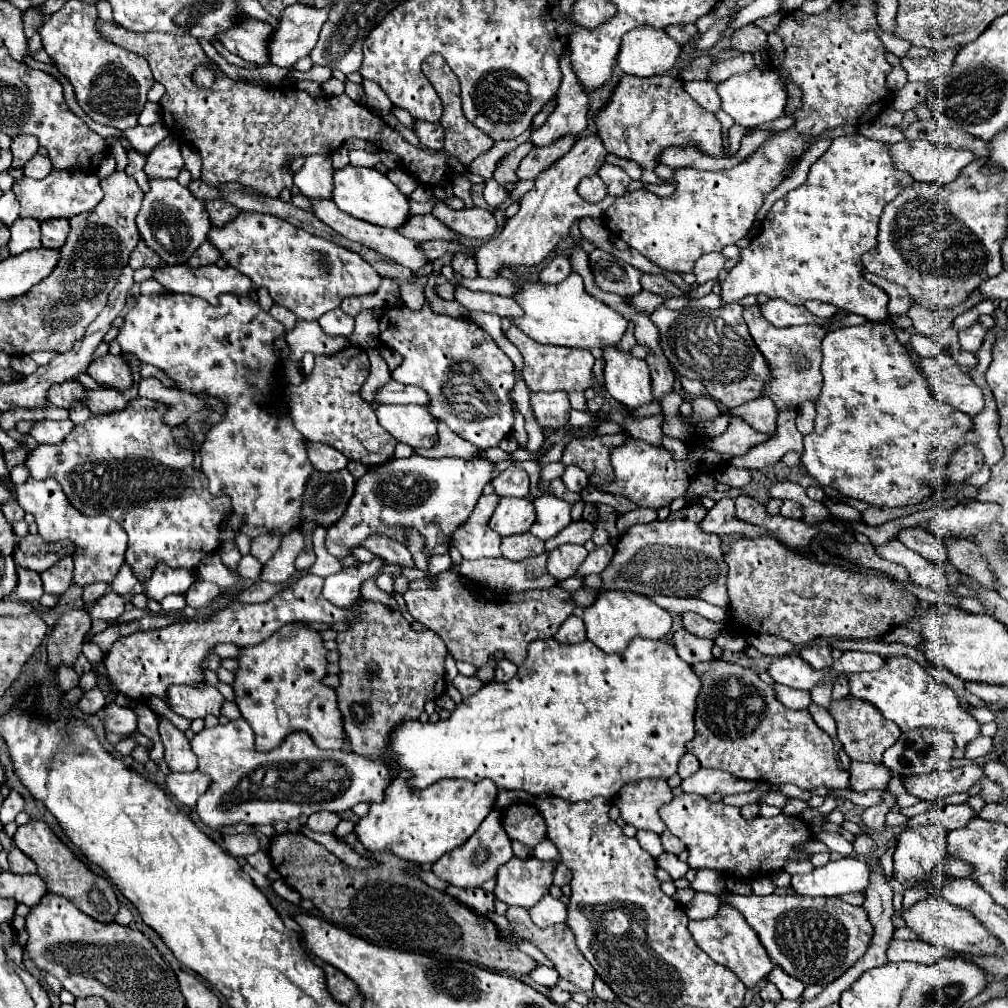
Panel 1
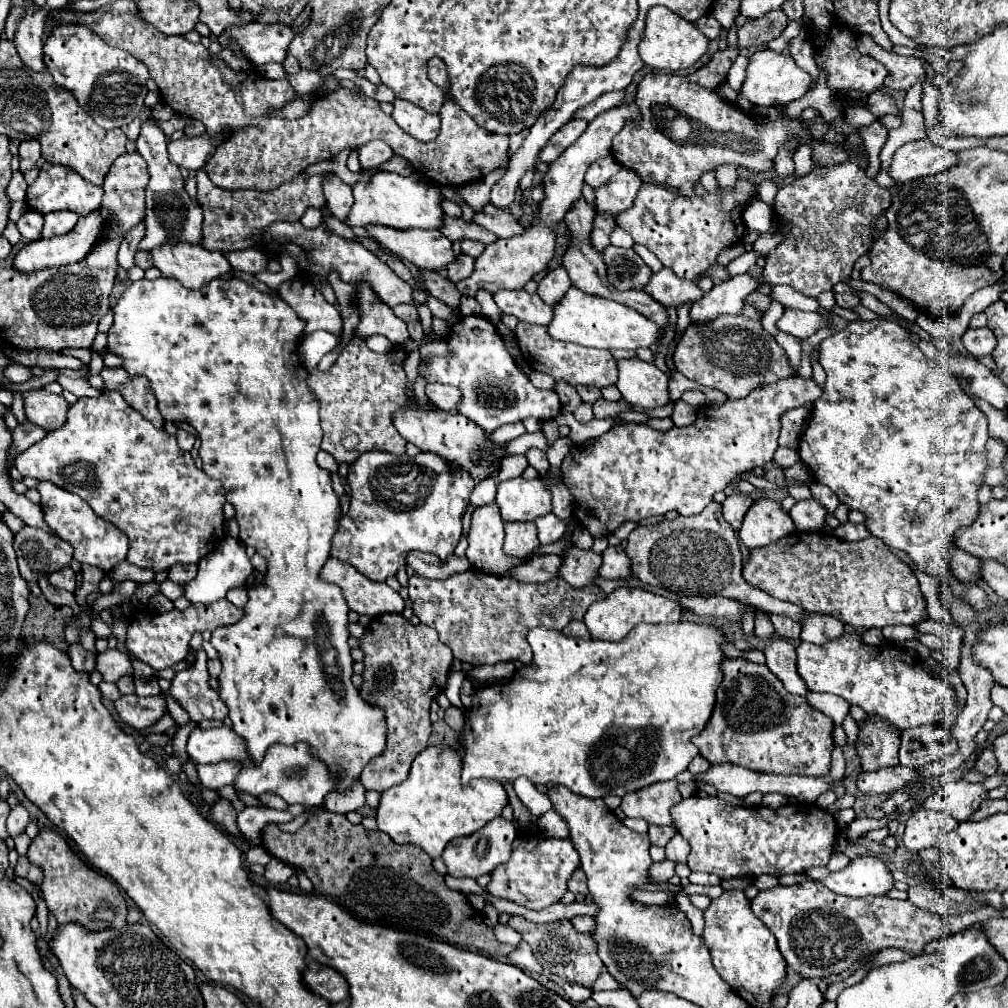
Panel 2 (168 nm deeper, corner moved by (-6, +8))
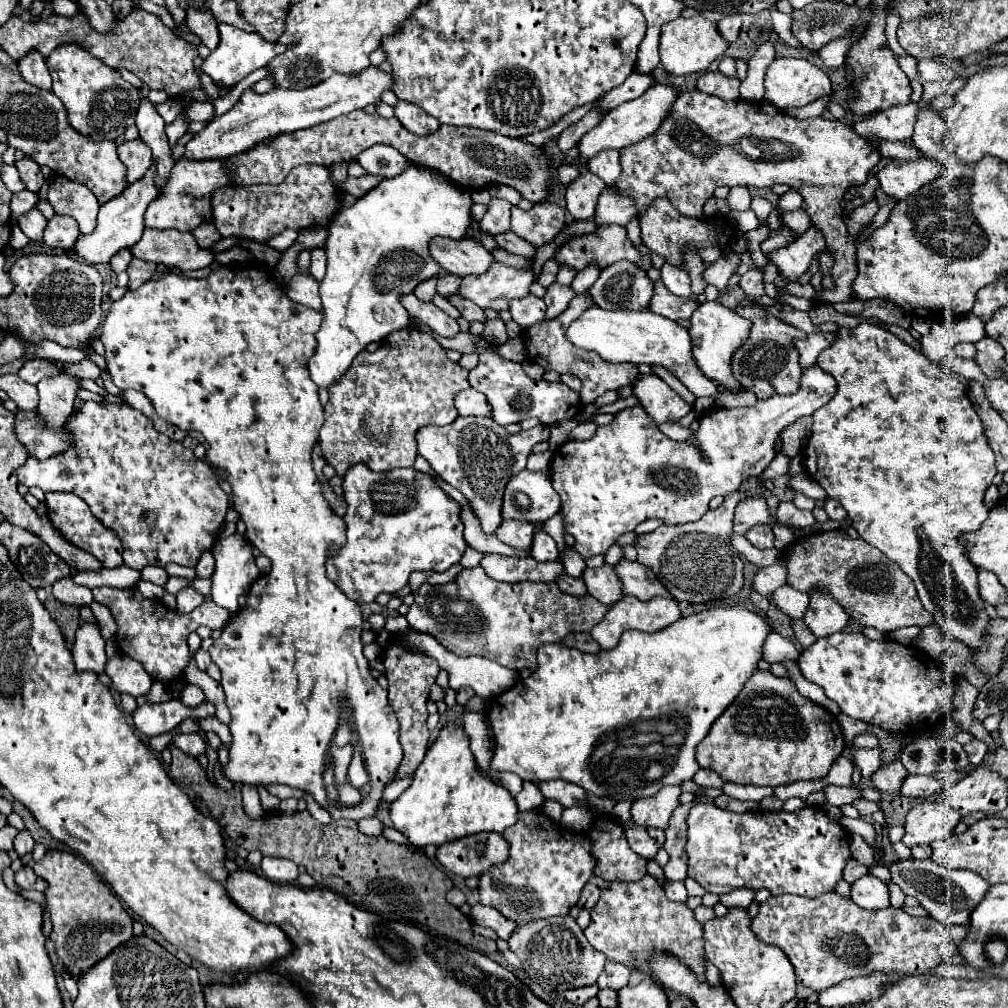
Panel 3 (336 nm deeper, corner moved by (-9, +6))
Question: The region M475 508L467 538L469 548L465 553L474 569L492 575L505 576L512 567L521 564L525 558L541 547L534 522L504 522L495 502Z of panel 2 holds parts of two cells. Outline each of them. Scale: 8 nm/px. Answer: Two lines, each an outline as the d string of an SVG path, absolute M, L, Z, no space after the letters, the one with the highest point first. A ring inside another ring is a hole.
M488 503L475 508L467 538L469 548L466 549L466 558L478 571L505 576L505 573L521 564L523 560L510 558L503 552L505 522L502 520L497 503Z
M505 522L503 552L510 558L525 560L541 547L534 522Z

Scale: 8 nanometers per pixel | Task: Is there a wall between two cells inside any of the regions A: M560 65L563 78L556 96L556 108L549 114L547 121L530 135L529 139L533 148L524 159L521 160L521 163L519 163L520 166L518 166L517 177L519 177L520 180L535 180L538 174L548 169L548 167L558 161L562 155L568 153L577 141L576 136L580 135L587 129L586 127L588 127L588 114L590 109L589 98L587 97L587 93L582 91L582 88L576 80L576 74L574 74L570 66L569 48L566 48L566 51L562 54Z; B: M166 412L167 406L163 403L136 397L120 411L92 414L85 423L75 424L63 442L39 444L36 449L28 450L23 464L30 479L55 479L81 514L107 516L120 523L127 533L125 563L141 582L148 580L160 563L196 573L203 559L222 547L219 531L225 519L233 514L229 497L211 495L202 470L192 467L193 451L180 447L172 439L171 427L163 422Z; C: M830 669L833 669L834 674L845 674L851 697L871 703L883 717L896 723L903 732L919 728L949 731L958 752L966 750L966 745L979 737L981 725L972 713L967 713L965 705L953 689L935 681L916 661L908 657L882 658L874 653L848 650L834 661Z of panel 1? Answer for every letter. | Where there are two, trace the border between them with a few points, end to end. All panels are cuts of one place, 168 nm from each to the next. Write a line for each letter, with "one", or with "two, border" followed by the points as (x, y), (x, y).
A: two, border (576, 135), (564, 134), (553, 142), (533, 147)
B: one
C: two, border (885, 658), (881, 667), (875, 670), (844, 673)

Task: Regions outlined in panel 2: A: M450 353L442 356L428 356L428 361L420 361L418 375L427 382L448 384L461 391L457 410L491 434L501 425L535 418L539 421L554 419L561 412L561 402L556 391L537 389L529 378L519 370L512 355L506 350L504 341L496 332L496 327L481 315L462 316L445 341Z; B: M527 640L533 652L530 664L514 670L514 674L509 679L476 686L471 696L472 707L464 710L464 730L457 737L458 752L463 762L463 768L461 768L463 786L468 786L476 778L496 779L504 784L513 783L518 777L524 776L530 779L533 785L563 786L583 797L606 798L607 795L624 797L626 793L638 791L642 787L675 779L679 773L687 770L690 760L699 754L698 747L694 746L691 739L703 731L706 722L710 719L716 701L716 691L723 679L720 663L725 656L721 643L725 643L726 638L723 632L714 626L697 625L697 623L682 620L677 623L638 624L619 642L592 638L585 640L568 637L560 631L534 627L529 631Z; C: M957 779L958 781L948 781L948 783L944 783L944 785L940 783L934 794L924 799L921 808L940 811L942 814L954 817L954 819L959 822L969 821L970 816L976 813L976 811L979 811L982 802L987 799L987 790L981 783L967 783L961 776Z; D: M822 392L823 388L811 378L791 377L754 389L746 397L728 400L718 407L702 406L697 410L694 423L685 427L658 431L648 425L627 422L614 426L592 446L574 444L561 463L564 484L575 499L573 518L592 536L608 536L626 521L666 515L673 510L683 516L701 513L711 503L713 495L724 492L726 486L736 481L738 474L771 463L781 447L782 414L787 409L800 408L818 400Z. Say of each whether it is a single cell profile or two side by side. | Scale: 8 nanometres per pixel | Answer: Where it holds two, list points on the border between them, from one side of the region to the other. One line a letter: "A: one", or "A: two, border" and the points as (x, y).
A: one
B: one
C: one
D: one

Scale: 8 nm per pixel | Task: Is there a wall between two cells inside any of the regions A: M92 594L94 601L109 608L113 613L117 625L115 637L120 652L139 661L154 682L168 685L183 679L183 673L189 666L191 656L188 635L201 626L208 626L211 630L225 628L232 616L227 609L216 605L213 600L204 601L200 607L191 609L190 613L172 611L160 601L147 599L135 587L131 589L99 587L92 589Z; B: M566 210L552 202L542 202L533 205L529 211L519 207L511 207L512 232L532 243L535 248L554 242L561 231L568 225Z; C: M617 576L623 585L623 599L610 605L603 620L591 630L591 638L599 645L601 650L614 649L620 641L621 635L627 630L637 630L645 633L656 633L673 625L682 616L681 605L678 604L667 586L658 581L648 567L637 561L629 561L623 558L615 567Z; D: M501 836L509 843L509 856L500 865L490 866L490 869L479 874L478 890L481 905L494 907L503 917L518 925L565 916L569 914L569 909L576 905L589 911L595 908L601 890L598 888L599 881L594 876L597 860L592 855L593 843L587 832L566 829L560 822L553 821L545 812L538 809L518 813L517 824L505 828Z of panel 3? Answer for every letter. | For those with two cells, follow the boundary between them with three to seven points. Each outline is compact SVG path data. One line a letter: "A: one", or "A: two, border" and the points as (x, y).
A: one
B: one
C: two, border (624, 595), (629, 594), (640, 600), (648, 600), (656, 596), (672, 598)
D: two, border (594, 879), (592, 878), (580, 891), (578, 904)

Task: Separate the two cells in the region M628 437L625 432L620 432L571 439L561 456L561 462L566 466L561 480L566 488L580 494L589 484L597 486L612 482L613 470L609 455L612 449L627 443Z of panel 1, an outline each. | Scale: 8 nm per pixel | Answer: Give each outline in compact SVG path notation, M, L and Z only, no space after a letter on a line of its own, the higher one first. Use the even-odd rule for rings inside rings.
M625 432L593 438L575 437L565 446L561 462L565 466L579 466L593 486L612 482L613 470L609 455L612 449L627 443L628 437Z
M576 465L566 466L561 480L568 490L577 494L580 494L580 492L589 485L589 480L585 471L582 471L582 469Z

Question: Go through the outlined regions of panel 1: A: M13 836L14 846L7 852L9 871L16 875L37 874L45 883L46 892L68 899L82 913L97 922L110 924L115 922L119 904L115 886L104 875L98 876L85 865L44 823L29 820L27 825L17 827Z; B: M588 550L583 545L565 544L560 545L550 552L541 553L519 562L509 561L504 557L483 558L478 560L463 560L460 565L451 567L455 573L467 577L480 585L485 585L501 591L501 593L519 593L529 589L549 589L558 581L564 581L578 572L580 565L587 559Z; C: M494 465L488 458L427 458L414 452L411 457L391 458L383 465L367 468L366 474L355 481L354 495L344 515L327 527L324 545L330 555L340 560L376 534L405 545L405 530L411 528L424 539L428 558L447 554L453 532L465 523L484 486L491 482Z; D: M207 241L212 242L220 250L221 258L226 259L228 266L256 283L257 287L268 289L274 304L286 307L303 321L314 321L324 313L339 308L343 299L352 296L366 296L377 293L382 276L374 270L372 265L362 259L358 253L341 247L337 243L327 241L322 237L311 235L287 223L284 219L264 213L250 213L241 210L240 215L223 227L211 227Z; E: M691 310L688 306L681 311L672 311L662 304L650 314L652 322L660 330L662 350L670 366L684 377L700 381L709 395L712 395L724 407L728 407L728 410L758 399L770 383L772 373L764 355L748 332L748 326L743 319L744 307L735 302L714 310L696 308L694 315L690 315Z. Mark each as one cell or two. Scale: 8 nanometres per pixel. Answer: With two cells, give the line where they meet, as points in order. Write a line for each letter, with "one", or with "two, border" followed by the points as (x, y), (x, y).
A: two, border (14, 846), (36, 865), (37, 873)
B: two, border (548, 553), (546, 571), (557, 581)
C: one
D: one
E: one

